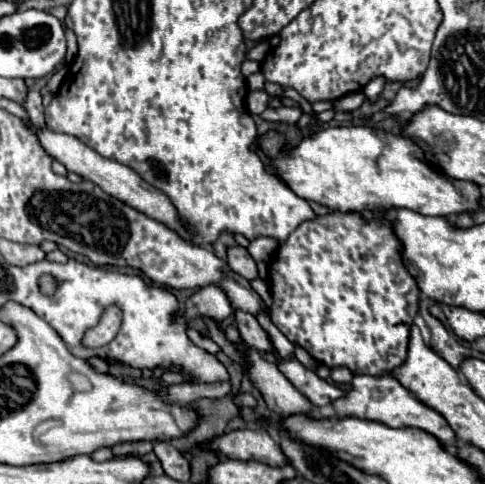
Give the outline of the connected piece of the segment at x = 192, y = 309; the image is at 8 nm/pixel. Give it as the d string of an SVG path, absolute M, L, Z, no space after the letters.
M208 284L196 290L182 306L182 314L186 318L208 316L216 322L226 320L232 312L232 302L228 300L228 294L224 292L224 288L220 288L220 284Z

